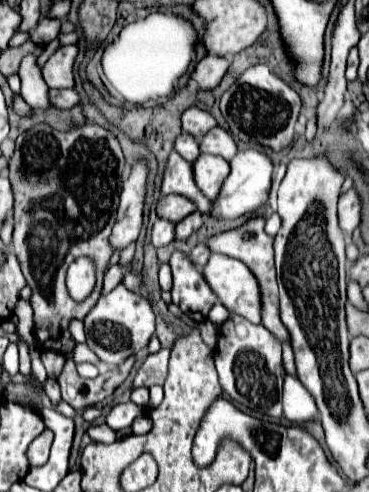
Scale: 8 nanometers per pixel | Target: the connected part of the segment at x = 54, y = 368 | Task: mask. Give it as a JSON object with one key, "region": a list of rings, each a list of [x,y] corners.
{"region":[[[46,351],[46,353],[42,353],[42,363],[44,363],[44,367],[46,367],[48,377],[56,379],[56,375],[58,375],[58,373],[62,371],[62,367],[64,367],[64,357],[62,357],[62,353],[58,353],[58,351]]]}

